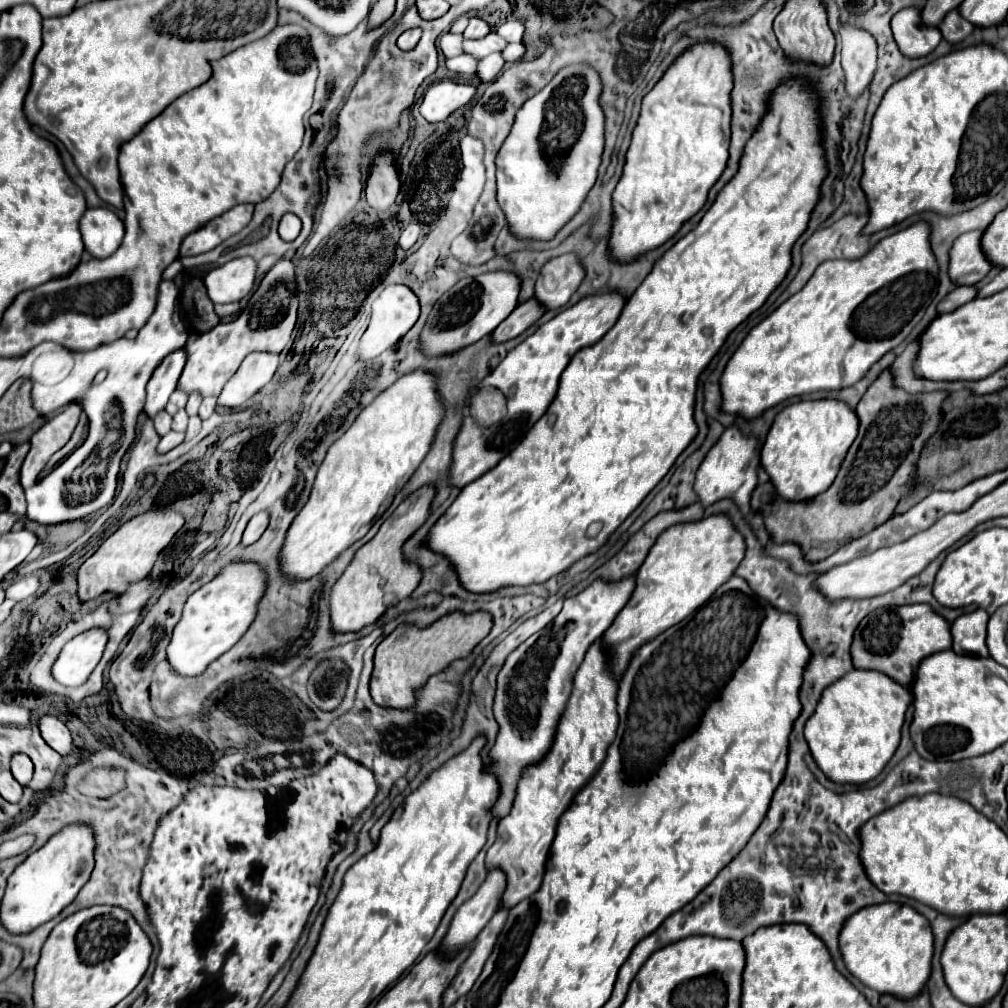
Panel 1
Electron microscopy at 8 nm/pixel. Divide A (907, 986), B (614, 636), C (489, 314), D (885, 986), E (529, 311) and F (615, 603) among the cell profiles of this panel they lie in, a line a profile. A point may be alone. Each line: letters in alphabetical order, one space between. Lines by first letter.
A D
B
C
E
F

